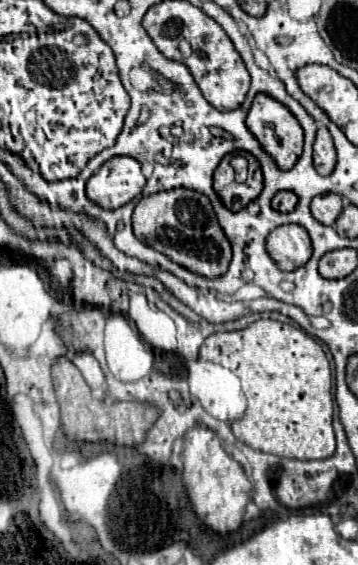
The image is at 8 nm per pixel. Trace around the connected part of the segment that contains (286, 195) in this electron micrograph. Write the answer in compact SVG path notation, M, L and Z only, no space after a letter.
M282 190L272 198L272 208L280 210L280 212L290 212L290 210L294 210L296 204L298 204L298 196L290 190Z

